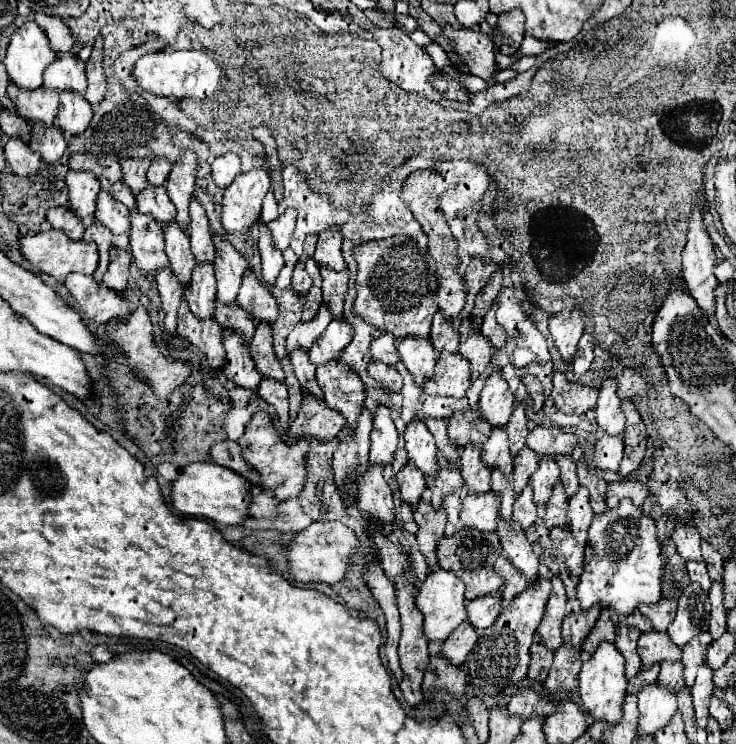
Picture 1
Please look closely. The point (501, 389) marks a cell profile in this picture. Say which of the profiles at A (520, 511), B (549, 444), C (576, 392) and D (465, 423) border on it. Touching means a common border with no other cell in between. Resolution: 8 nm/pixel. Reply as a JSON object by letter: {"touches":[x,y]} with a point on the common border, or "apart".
{"A":"apart","B":"apart","C":"apart","D":{"touches":[483,419]}}

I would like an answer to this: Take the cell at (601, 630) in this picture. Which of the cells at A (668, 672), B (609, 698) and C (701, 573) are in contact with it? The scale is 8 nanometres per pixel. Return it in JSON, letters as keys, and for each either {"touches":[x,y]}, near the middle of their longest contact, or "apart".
{"A":"apart","B":{"touches":[599,645]},"C":"apart"}

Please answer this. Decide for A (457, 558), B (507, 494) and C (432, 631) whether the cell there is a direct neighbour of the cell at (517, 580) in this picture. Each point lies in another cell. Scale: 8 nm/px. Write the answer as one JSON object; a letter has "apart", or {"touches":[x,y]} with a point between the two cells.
{"A":{"touches":[498,574]},"B":"apart","C":"apart"}

